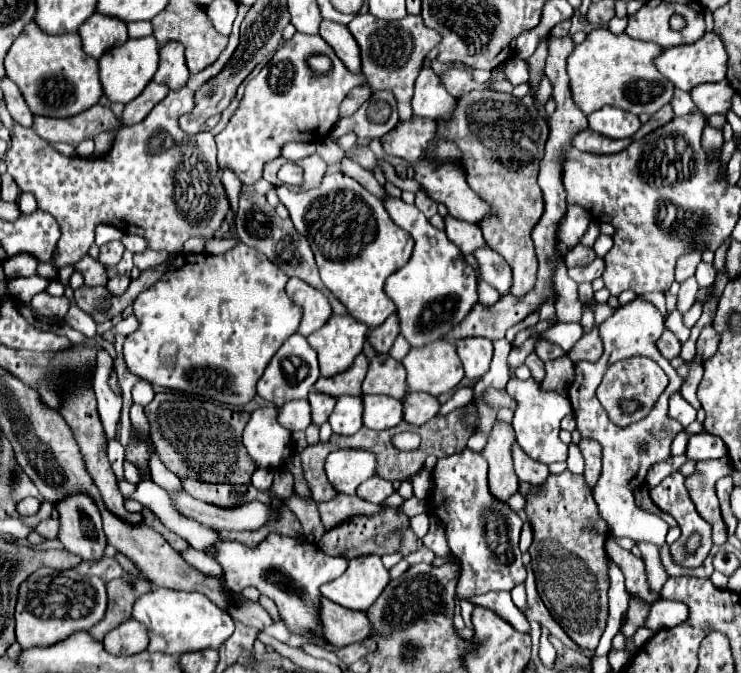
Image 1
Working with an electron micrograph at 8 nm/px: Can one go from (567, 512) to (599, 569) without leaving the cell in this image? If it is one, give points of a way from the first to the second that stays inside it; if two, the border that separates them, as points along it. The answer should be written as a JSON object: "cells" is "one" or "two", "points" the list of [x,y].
{"cells":"one","points":[[572,541]]}

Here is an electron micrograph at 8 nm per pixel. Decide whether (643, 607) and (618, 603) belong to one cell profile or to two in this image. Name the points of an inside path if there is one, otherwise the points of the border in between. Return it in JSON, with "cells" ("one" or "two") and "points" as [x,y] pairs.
{"cells":"two","points":[[620,631],[623,617],[626,614],[626,611],[628,610],[629,600],[631,599],[632,595]]}

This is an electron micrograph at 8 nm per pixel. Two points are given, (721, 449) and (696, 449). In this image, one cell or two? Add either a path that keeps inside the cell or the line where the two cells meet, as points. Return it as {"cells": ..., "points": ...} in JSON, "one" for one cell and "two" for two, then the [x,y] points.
{"cells":"one","points":[[697,451]]}

